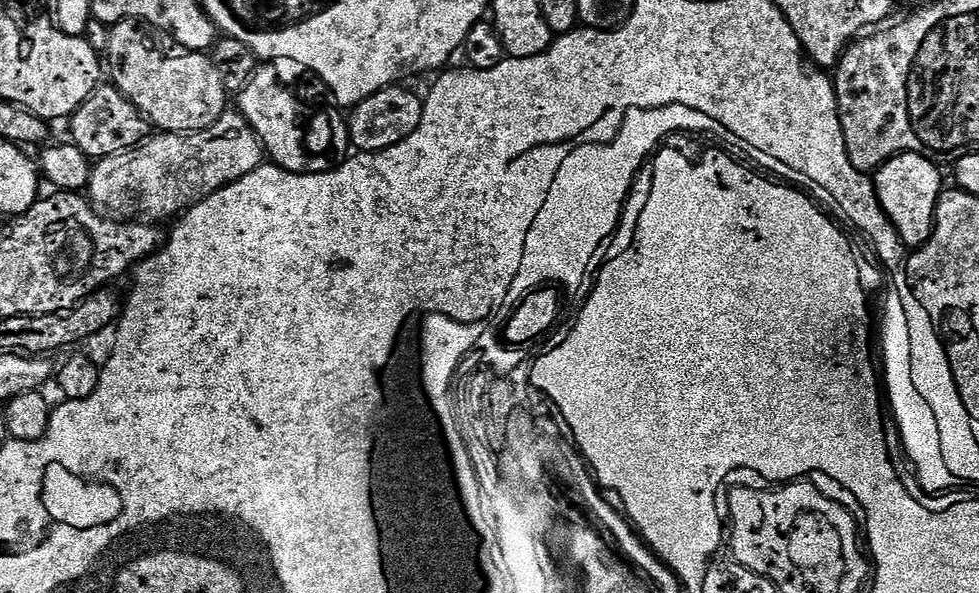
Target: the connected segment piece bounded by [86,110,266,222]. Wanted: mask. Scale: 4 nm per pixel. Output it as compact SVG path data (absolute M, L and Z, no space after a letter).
M228 110L214 126L201 132L156 134L131 152L95 161L86 192L101 213L117 221L132 222L140 217L161 222L171 216L179 217L189 206L200 204L218 189L246 178L246 174L265 163L263 146L244 113Z

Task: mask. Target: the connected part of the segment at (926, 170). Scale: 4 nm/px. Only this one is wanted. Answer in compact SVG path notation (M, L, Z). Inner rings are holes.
M904 152L888 160L874 174L872 181L879 204L895 227L901 243L909 249L925 245L931 236L937 200L944 189L939 168L941 167L935 161L924 155Z

